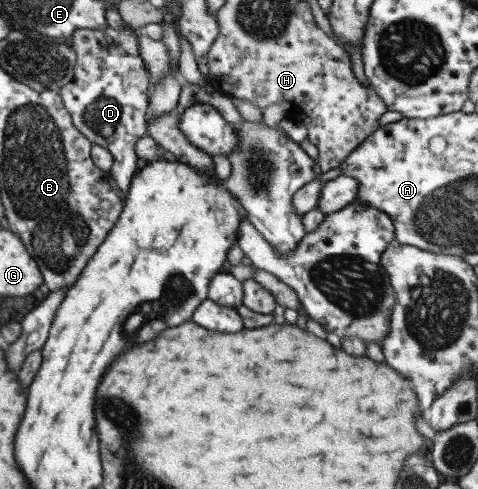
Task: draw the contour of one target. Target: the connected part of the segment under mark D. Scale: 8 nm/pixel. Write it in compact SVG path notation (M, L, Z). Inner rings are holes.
M107 26L103 30L81 28L81 30L73 32L68 42L75 50L75 68L73 69L72 80L57 91L71 115L75 128L93 144L106 148L113 155L113 166L109 171L115 179L118 196L124 198L137 170L138 156L135 153L137 140L148 134L148 90L152 86L151 74L145 68L145 60L139 54L137 31L129 26L125 26L121 30L111 28L111 26Z

